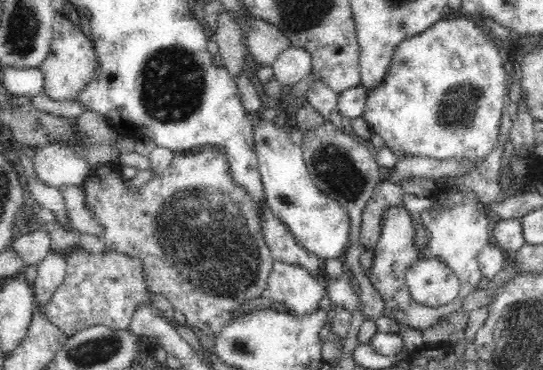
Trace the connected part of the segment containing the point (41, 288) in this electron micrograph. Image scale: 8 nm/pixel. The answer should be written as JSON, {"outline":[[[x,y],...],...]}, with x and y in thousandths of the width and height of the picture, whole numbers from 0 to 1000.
{"outline":[[[94,678],[68,714],[68,722],[70,746],[61,770],[63,805],[81,854],[88,808],[118,757],[122,689],[116,689],[116,678]]]}

